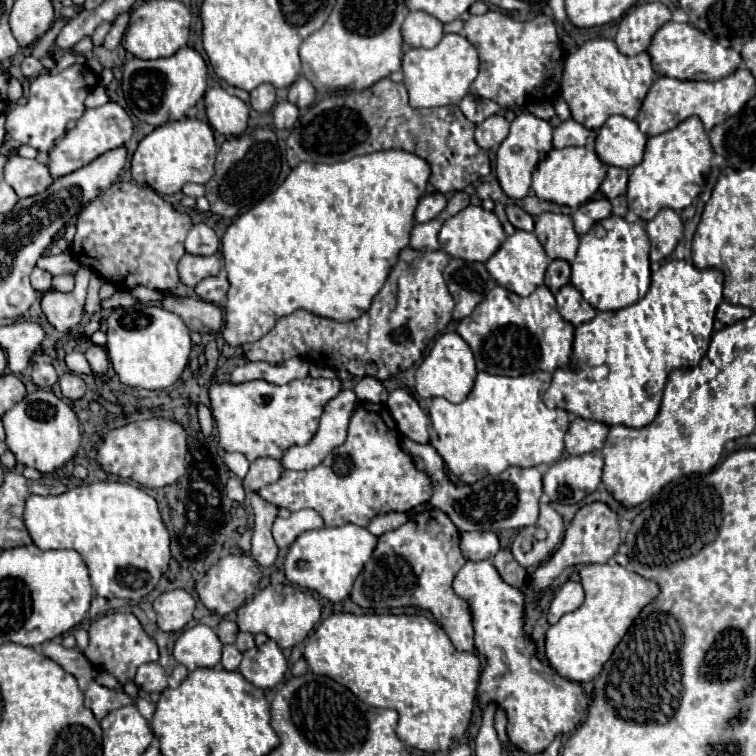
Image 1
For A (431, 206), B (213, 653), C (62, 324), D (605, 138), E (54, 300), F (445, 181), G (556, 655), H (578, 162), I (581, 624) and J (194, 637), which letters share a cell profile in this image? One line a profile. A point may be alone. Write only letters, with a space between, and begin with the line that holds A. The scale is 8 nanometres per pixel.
A
B J
C E
D
F
G I
H

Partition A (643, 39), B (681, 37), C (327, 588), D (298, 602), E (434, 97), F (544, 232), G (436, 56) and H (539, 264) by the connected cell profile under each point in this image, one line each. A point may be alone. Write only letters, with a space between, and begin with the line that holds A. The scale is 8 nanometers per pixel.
A
B
C
D
E G
F
H

